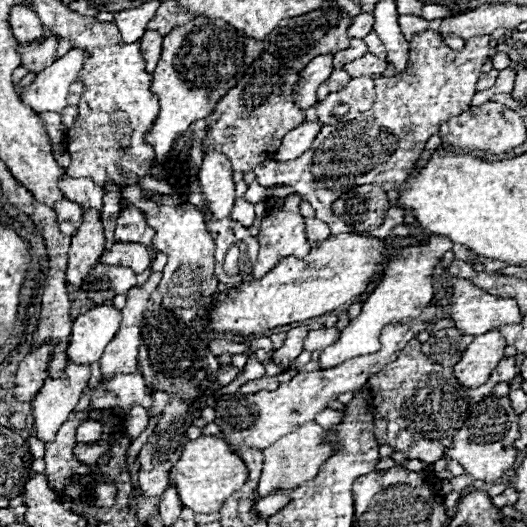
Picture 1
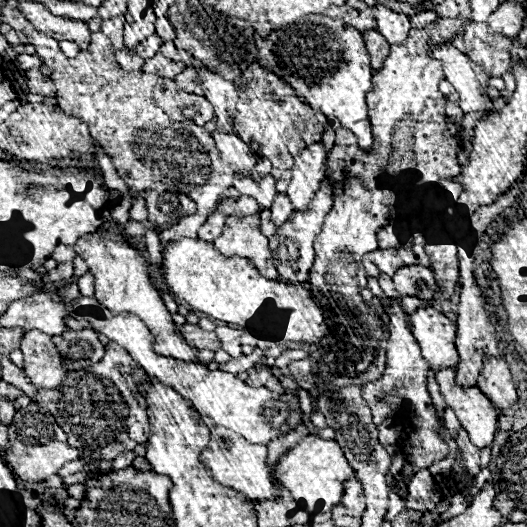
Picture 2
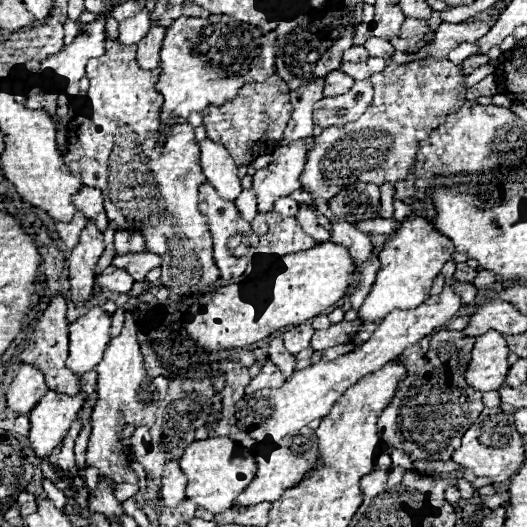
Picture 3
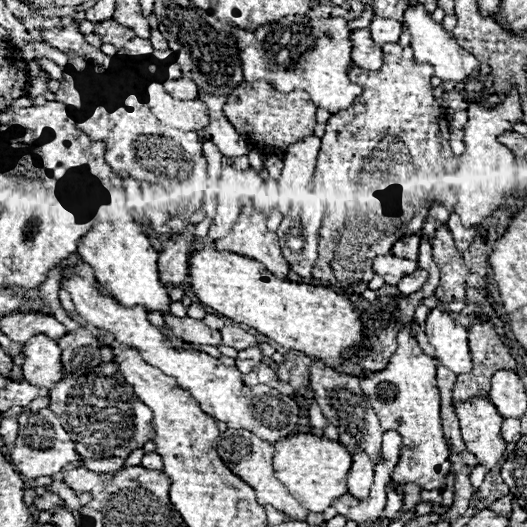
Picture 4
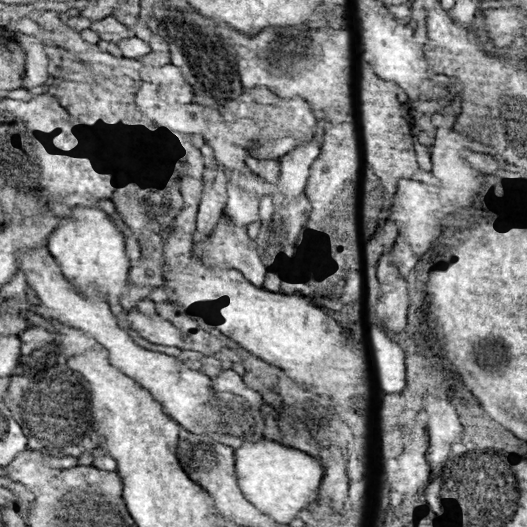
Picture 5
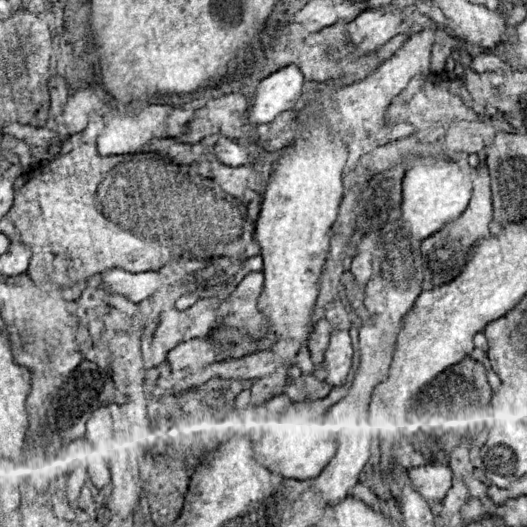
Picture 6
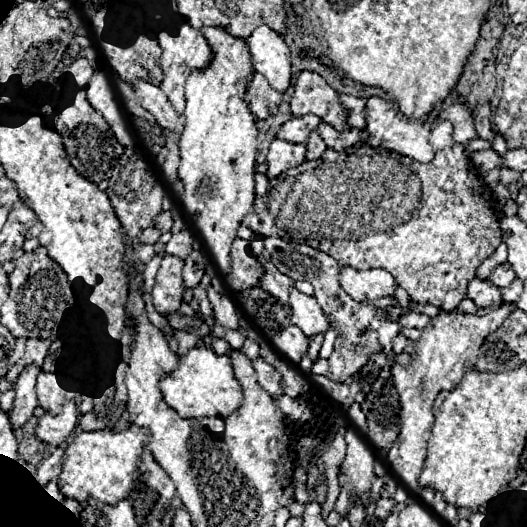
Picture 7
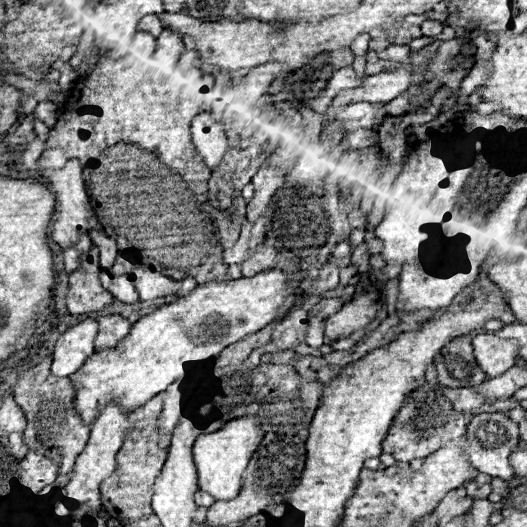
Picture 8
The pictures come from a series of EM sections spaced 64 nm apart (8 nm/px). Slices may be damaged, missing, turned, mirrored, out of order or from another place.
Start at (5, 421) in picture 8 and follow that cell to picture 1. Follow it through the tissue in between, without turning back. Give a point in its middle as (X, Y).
(29, 377)

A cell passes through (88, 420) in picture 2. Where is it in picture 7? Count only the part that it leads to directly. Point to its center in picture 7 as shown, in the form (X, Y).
(39, 303)

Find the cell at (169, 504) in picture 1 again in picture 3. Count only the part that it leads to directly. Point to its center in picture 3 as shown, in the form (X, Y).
(172, 487)

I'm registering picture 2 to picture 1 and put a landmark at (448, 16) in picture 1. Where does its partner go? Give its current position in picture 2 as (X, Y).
(78, 16)

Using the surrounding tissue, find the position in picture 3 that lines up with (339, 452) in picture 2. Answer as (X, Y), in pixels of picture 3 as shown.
(187, 452)

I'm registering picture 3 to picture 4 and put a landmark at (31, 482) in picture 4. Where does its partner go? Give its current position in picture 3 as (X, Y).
(502, 483)

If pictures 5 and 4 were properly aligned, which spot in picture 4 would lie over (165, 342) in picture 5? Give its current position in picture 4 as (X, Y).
(196, 339)

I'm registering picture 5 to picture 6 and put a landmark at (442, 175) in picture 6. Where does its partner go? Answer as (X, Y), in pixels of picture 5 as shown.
(292, 490)

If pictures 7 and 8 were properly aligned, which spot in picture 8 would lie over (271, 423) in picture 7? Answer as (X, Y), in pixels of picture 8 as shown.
(418, 166)

